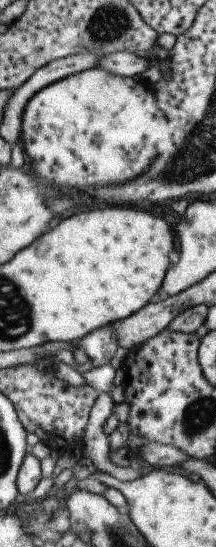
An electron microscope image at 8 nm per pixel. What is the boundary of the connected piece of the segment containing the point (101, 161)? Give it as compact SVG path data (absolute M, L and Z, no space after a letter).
M91 67L66 77L61 80L56 80L52 83L47 83L47 86L43 86L37 89L24 104L20 116L20 131L19 131L19 144L22 148L23 155L29 162L31 162L31 168L41 176L45 178L49 184L57 184L59 188L95 188L95 186L119 186L119 184L125 184L133 178L137 178L139 174L143 174L151 162L155 160L157 152L155 152L155 142L159 140L161 136L161 124L165 122L163 118L163 112L157 108L155 104L155 96L151 92L151 88L145 84L145 81L138 79L138 77L124 77L118 74L109 72L101 67Z

